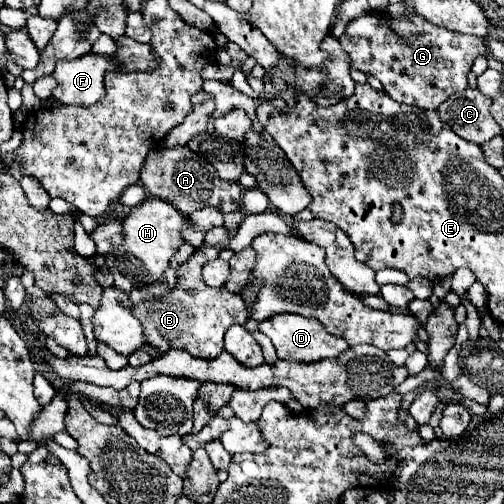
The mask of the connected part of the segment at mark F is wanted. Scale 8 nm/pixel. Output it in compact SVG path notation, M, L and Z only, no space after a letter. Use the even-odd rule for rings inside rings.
M85 54L77 60L59 60L53 72L57 88L51 96L65 106L75 104L87 108L103 100L103 76L113 68L117 68L117 64L105 60L101 54Z

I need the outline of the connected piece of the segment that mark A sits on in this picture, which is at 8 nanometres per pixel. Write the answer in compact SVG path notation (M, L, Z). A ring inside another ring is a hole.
M187 146L151 150L141 168L141 184L147 194L173 204L183 216L189 216L205 206L223 208L223 212L235 212L241 208L241 186L237 182L221 180L217 170Z

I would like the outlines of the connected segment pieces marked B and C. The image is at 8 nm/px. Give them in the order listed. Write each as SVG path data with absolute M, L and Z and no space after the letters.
M203 244L195 251L187 262L177 268L177 286L163 298L145 300L133 306L133 312L141 316L141 324L145 324L145 336L149 336L149 344L161 352L171 348L187 350L197 358L217 358L223 352L223 334L233 324L245 324L249 320L249 312L239 294L229 292L227 288L209 288L203 282L204 261L213 261L222 248Z
M467 88L463 94L453 94L437 108L437 114L457 136L475 144L501 134L501 126L491 116L491 100L479 90Z

